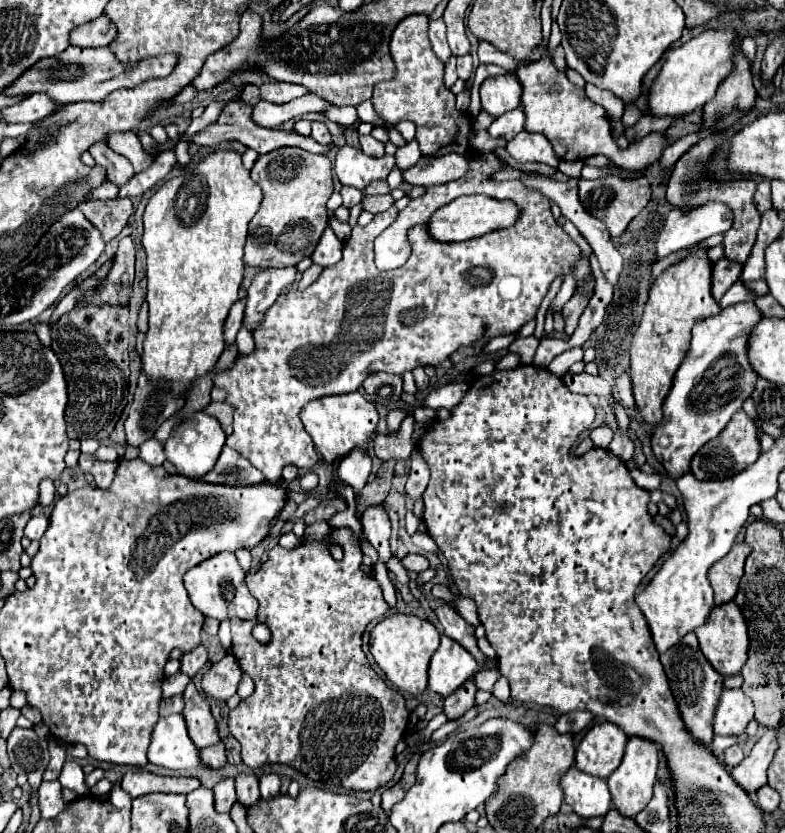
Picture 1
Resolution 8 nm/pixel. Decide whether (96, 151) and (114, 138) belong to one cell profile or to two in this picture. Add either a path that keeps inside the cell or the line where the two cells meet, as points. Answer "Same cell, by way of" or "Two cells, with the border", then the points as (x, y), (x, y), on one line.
Two cells, with the border (108, 142), (110, 148), (113, 151), (115, 151), (115, 153), (124, 155), (127, 159), (129, 159), (129, 161), (131, 161), (136, 173)

